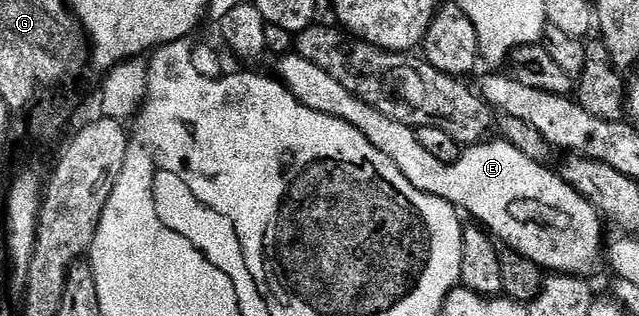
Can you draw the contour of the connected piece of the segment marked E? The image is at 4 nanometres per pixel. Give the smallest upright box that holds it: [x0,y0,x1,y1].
[277,53,604,277]

